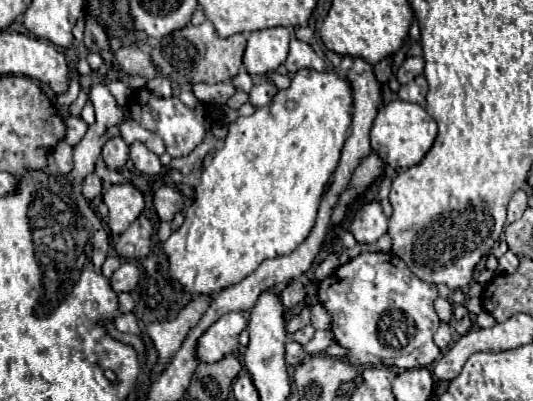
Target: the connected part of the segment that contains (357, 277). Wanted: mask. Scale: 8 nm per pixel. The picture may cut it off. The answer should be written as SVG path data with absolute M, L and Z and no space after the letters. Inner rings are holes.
M362 253L320 281L318 297L332 315L334 339L346 347L350 363L368 367L398 367L400 371L426 367L438 355L434 333L440 319L434 311L436 285L418 279L392 253Z

